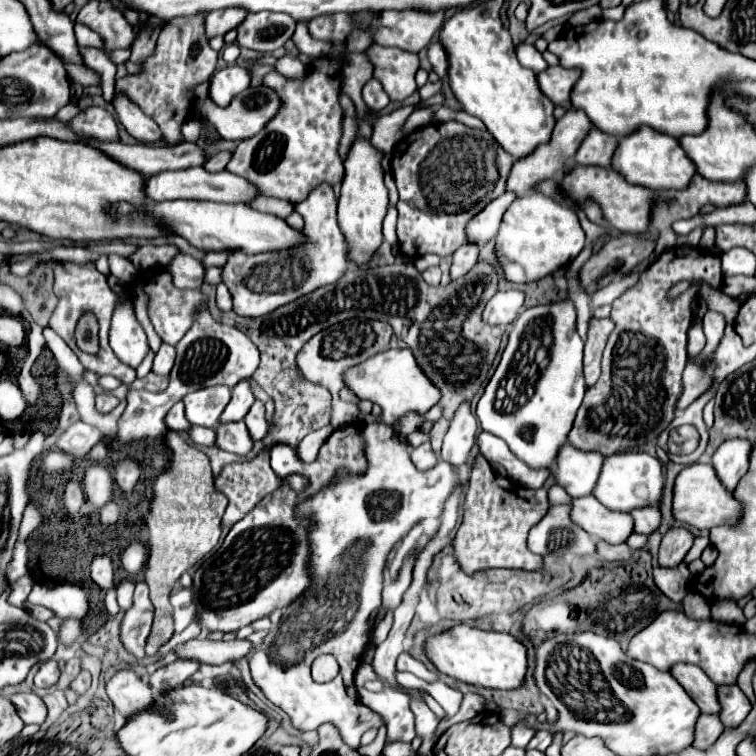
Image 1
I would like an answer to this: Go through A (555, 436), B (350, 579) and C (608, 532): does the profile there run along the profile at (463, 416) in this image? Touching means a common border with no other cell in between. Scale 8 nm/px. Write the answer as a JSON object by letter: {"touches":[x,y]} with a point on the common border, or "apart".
{"A":{"touches":[477,421]},"B":{"touches":[449,463]},"C":"apart"}

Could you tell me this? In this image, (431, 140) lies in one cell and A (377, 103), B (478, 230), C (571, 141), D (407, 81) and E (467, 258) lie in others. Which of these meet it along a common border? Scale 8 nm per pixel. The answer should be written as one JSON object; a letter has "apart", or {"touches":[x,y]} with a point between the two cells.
{"A":"apart","B":{"touches":[477,213]},"C":{"touches":[508,174]},"D":"apart","E":{"touches":[456,248]}}

